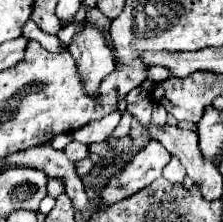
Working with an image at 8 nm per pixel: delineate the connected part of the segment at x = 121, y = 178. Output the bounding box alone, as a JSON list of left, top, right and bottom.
[101,139,171,205]

